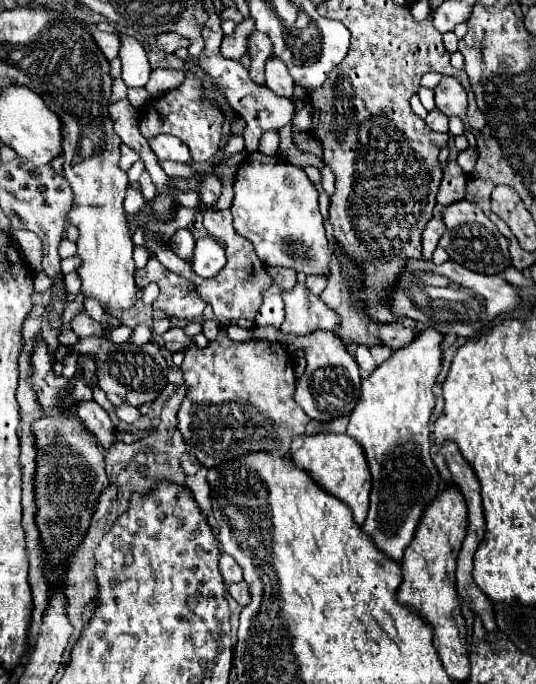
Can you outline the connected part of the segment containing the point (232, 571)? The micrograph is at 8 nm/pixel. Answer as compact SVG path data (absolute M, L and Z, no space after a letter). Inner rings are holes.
M226 553L220 559L220 573L222 573L222 577L224 577L224 581L228 585L242 581L242 569L240 569L240 565L230 555L226 555Z

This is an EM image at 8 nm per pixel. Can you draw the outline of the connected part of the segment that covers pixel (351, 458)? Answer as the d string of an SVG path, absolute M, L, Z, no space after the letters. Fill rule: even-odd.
M318 433L304 439L302 447L292 453L292 459L298 467L306 469L318 485L322 485L328 493L342 499L350 505L354 513L354 521L362 525L368 515L368 495L372 489L372 477L368 469L368 461L364 449L356 445L356 441L342 433Z

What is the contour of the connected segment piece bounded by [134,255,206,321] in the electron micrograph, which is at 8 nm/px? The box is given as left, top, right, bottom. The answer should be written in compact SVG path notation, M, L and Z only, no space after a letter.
M154 255L150 257L150 261L144 269L136 269L134 277L136 277L136 285L140 289L146 287L148 283L156 283L160 287L160 295L152 303L152 307L164 311L168 317L192 321L194 317L202 315L202 311L206 307L202 297L196 293L194 283L180 275L166 271Z

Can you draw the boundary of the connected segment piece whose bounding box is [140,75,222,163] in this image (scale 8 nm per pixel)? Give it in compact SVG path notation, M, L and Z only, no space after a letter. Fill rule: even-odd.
M188 75L178 89L168 91L160 99L150 99L140 113L140 131L146 139L160 133L170 133L188 145L194 163L206 163L218 153L218 145L222 139L222 113L218 107L202 99L202 87L196 77Z

